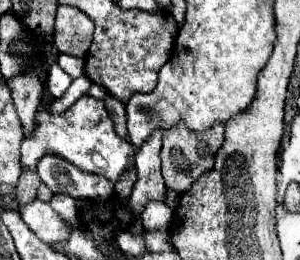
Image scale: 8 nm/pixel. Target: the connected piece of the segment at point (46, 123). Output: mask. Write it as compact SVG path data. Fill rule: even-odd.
M82 95L74 105L70 105L64 113L54 115L36 115L36 129L30 137L22 141L22 167L34 171L36 163L42 155L54 153L64 157L66 161L74 163L78 169L104 175L112 181L118 179L118 175L128 167L128 157L134 155L134 147L128 141L122 141L112 125L112 119L108 117L108 111L100 99L94 99L90 95Z

